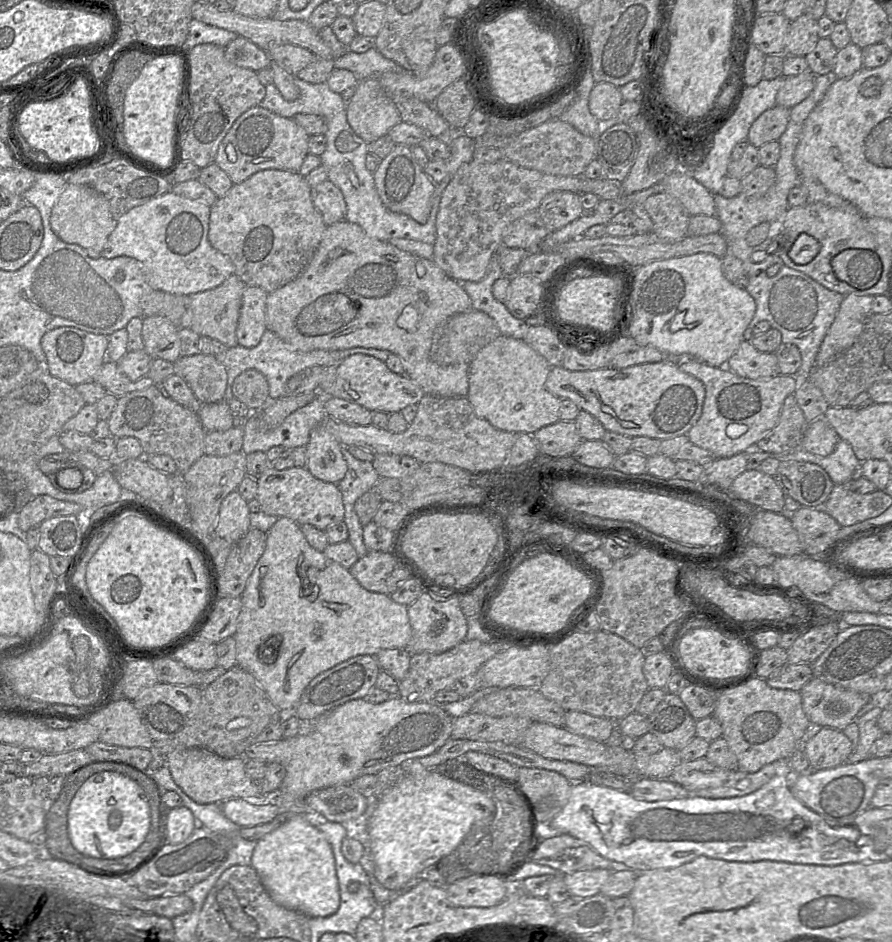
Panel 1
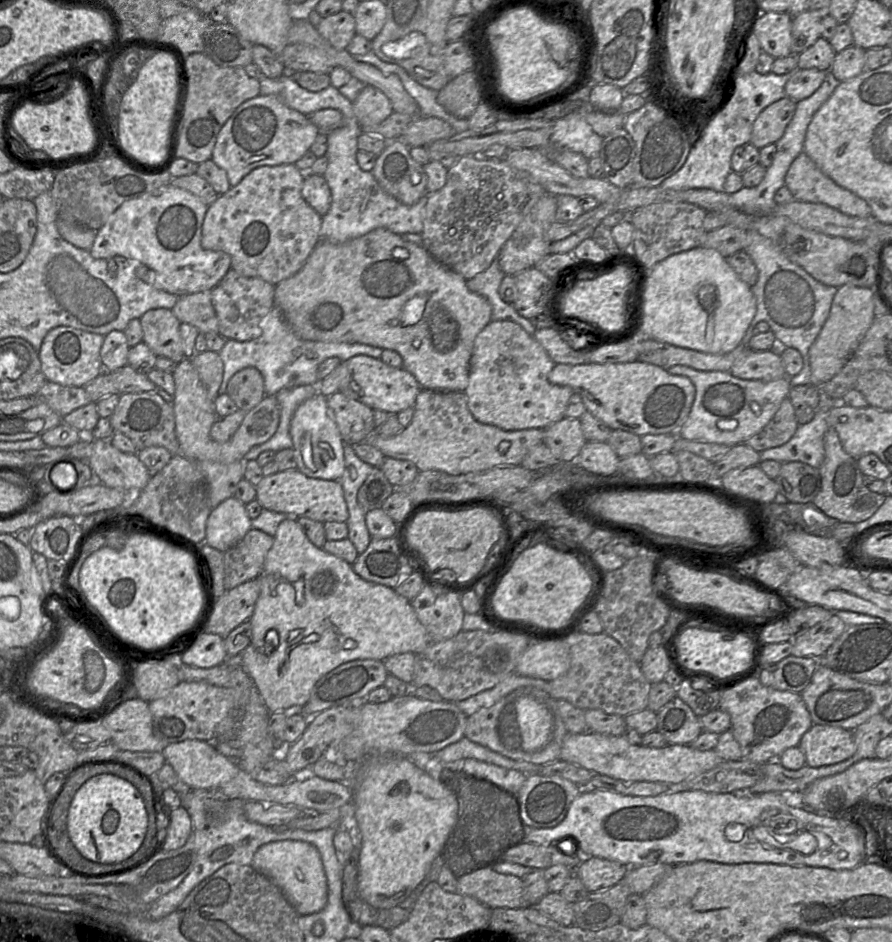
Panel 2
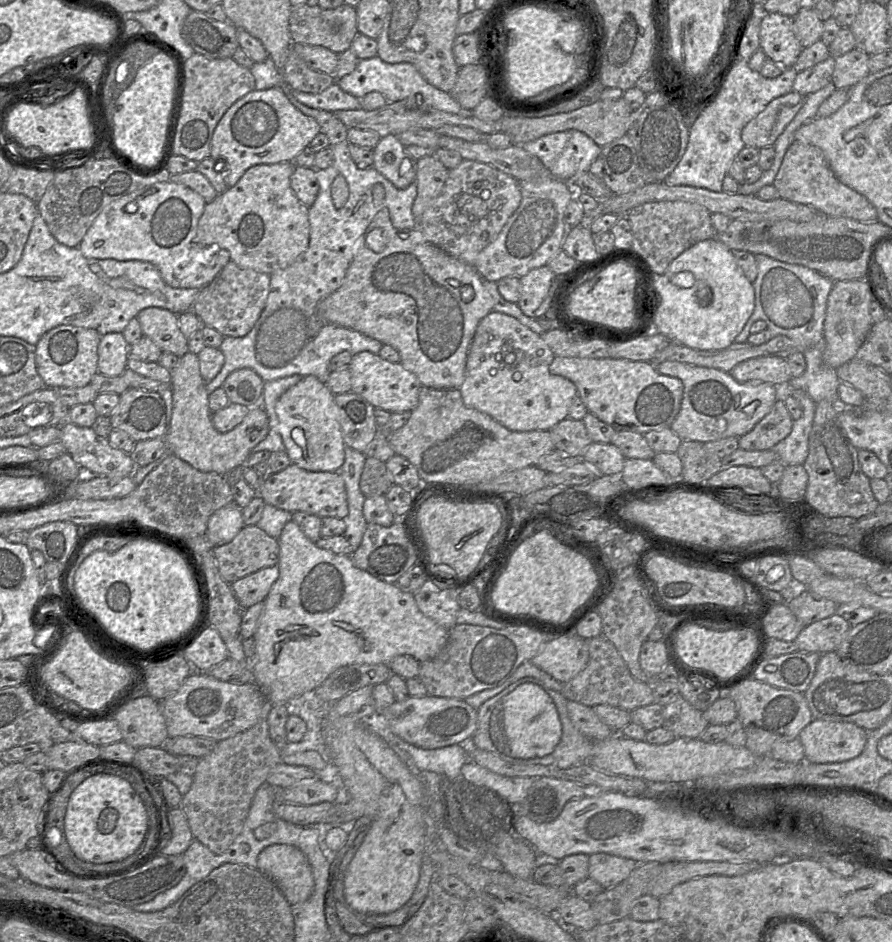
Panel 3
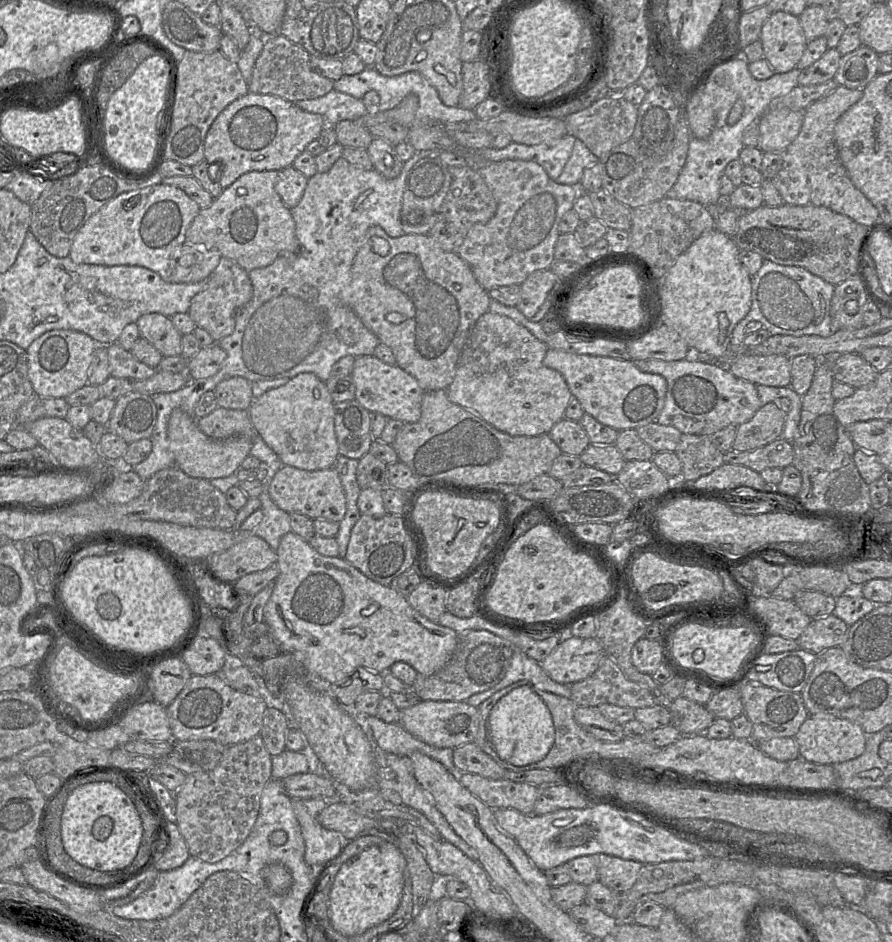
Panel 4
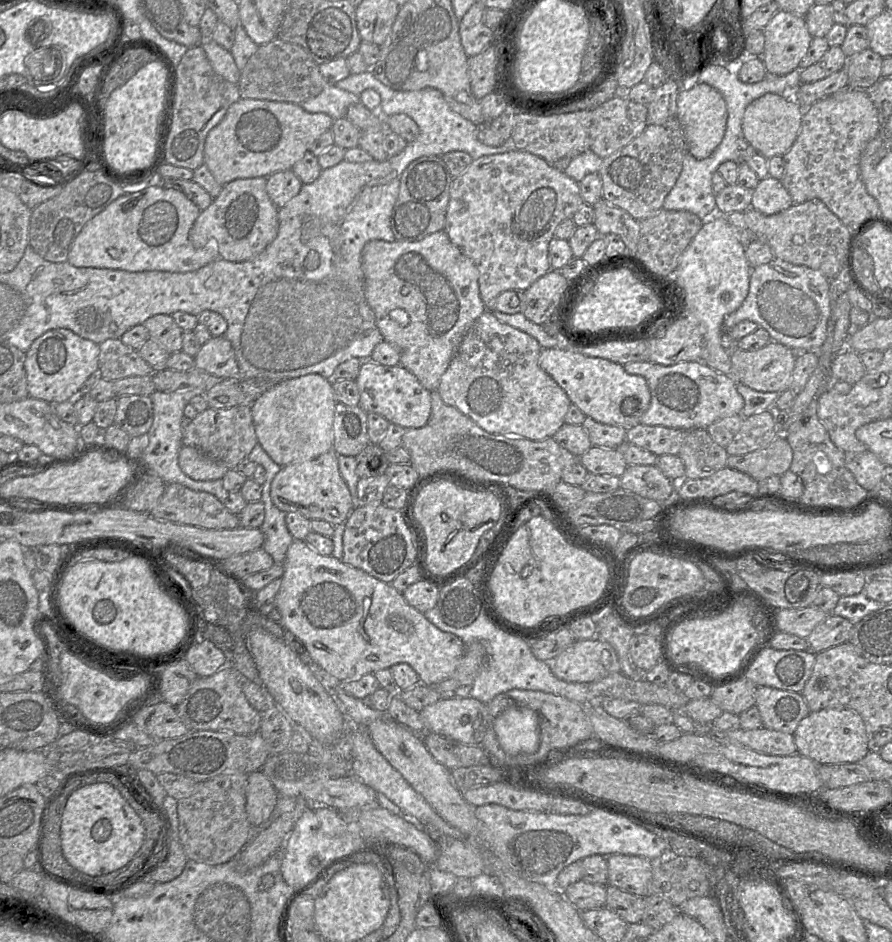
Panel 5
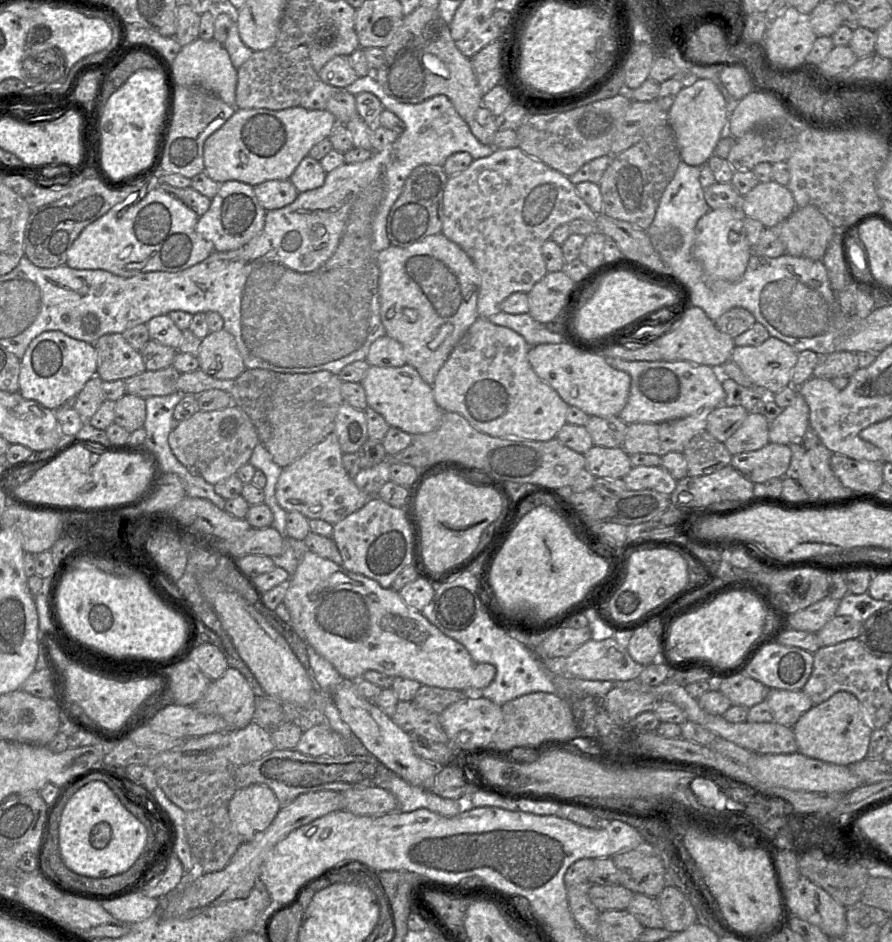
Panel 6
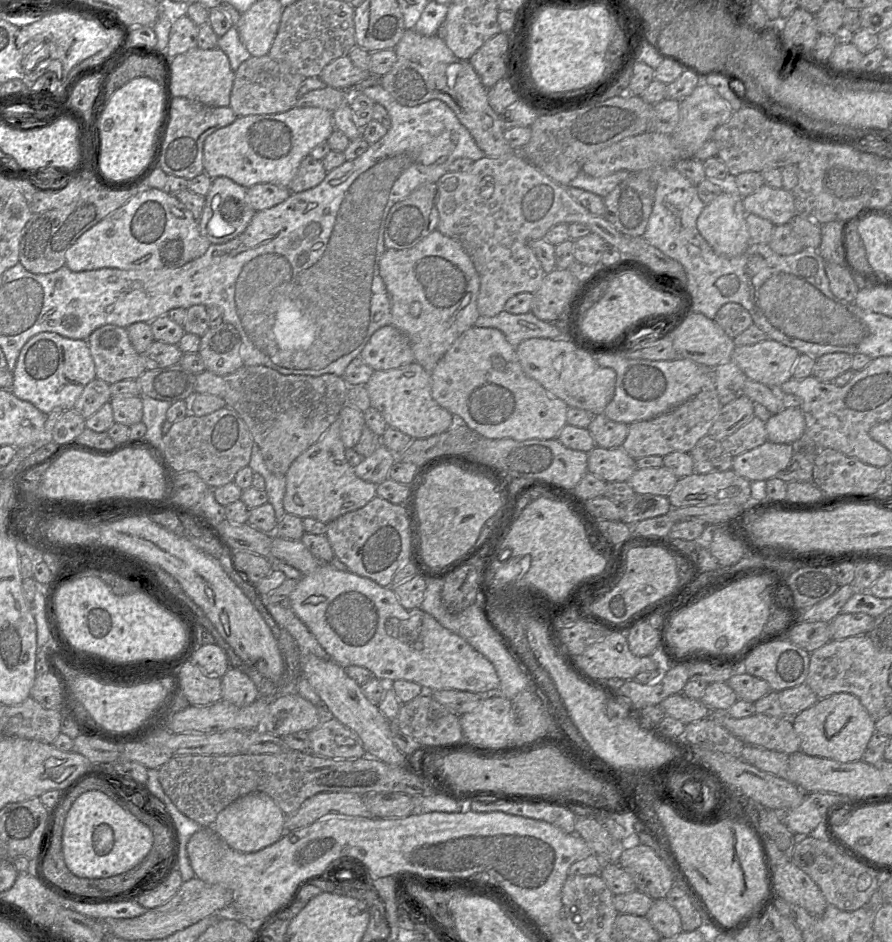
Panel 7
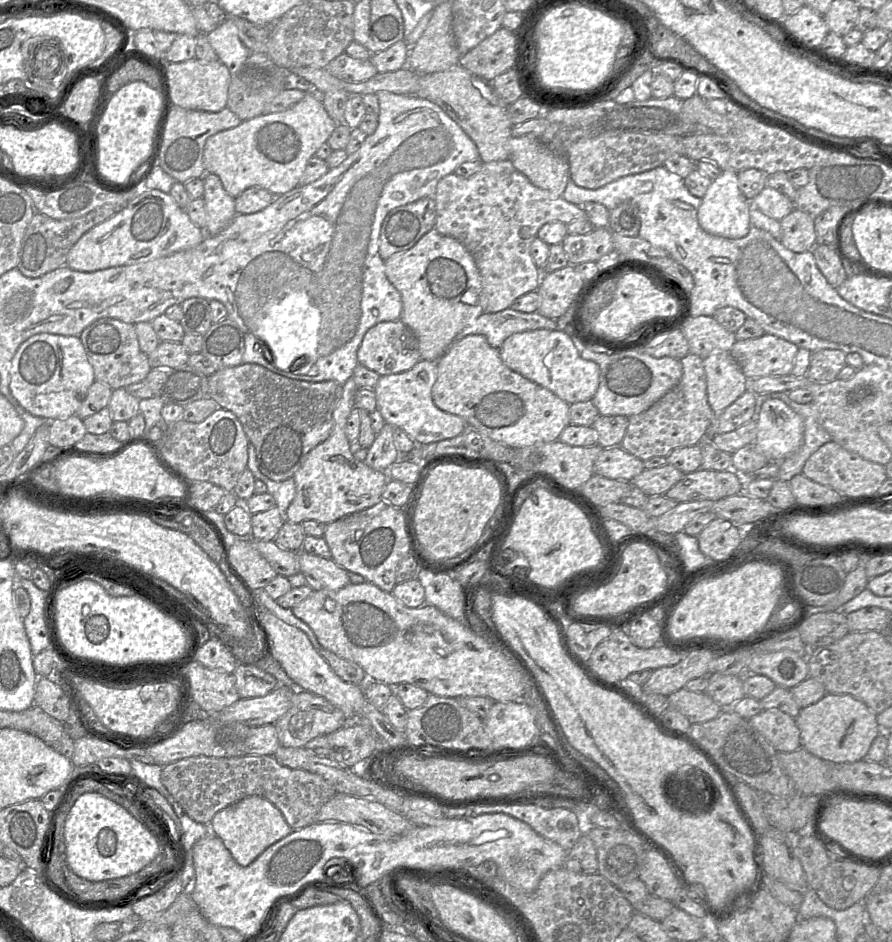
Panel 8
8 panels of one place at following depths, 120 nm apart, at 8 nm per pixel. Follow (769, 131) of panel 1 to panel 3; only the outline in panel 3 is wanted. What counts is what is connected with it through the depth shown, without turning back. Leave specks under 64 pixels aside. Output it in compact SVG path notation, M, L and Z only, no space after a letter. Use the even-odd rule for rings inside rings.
M791 91L773 99L743 128L741 139L745 146L756 149L774 146L778 137L803 106L805 98L806 96Z

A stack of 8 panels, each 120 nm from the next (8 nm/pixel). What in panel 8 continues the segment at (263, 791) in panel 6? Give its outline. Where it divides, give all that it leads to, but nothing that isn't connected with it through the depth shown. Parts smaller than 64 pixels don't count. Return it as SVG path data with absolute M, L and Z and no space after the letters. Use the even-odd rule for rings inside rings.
M248 796L224 808L211 820L212 833L221 839L234 860L243 867L250 865L268 847L291 834L294 830L289 826L280 810L269 800L260 796Z

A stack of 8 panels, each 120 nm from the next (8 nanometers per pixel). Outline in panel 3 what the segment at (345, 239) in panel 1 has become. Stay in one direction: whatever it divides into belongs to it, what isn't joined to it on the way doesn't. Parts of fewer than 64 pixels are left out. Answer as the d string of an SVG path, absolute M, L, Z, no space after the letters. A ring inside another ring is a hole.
M384 208L377 213L364 234L358 239L354 257L340 287L319 302L317 312L320 318L329 324L358 331L380 341L382 345L389 345L396 349L400 355L402 366L415 374L422 386L433 389L459 389L465 380L467 355L476 329L480 321L493 311L494 307L494 300L486 289L483 279L474 266L460 261L427 241L419 227L410 231L398 231L395 229L392 225L388 208Z

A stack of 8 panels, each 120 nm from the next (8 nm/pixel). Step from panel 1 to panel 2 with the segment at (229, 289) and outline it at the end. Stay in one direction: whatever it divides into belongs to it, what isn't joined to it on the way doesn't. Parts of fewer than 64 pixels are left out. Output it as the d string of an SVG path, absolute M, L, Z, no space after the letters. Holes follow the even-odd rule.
M210 291L179 297L172 308L172 312L181 323L193 325L200 333L218 332L218 319Z

